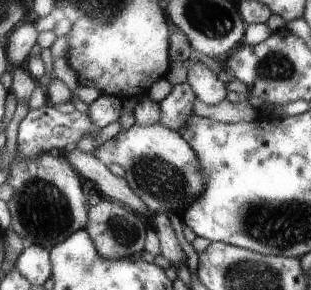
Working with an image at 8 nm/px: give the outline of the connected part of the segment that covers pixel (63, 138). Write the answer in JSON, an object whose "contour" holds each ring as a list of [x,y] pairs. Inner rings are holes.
{"contour":[[[48,101],[41,107],[29,109],[27,115],[22,119],[18,128],[17,155],[23,159],[35,159],[41,153],[49,153],[53,149],[63,150],[73,147],[79,139],[89,135],[93,142],[101,135],[101,129],[91,123],[86,113],[74,110],[72,113],[62,113]]]}

